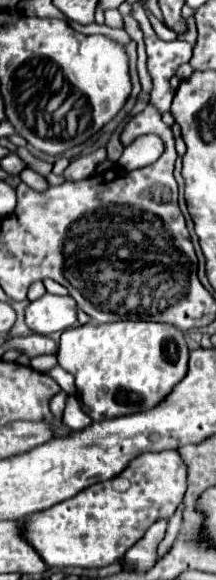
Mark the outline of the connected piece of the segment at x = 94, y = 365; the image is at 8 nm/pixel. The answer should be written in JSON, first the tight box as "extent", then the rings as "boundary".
{"extent":[58,322,188,420],"boundary":[[[160,322],[84,324],[62,332],[58,364],[74,374],[78,400],[92,420],[154,408],[186,376],[188,344],[182,330]]]}

